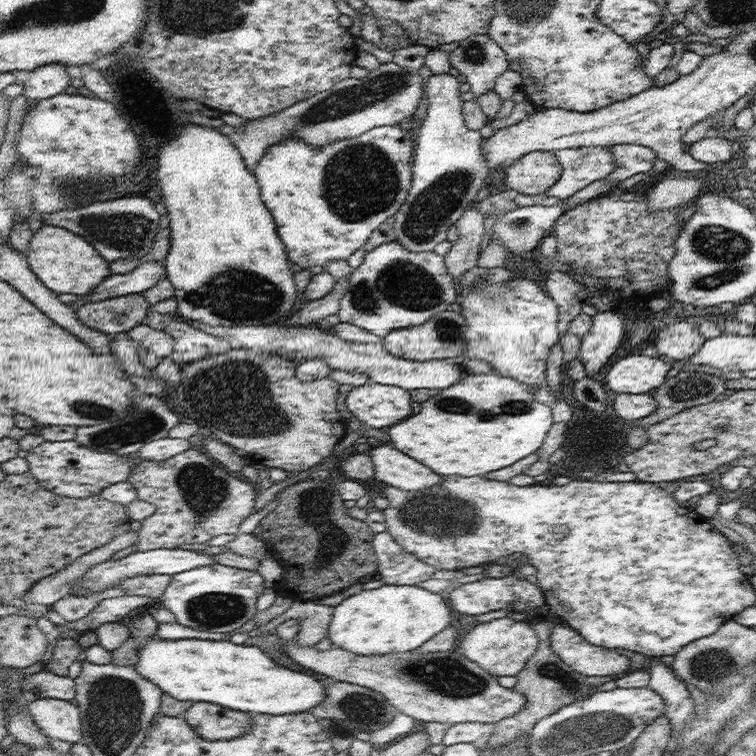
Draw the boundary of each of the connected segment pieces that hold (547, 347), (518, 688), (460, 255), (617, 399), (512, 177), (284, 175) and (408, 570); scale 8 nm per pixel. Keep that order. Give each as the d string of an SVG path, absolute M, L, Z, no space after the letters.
M512 280L508 284L492 284L481 289L467 292L467 295L458 294L459 304L462 306L461 315L468 327L468 354L478 360L484 360L492 365L498 375L513 378L534 388L534 400L553 408L559 399L556 399L549 389L546 380L547 360L553 346L558 345L558 305L550 297L547 289L534 280Z
M544 621L532 627L536 631L539 643L534 654L528 659L526 666L517 674L518 681L512 688L513 691L524 695L527 703L514 716L509 716L495 723L494 733L486 739L488 747L491 749L511 743L524 733L530 733L539 720L553 715L563 706L587 699L590 696L588 694L590 686L586 684L584 675L572 670L552 650L551 636L554 625Z
M474 204L462 213L455 225L459 239L444 256L447 271L454 278L477 265L479 244L485 236L485 215Z
M616 393L611 395L612 408L616 414L628 421L639 421L641 418L656 412L657 403L652 395Z
M534 151L524 155L520 159L505 168L506 177L504 178L509 191L544 197L544 193L554 186L554 183L563 173L563 166L558 162L556 155L550 151Z
M382 126L372 130L368 130L360 136L352 138L345 138L342 140L332 141L330 144L313 147L306 144L302 139L289 138L280 140L278 144L272 145L266 152L266 154L260 159L260 162L255 166L254 174L258 178L258 184L262 188L262 200L266 204L266 208L272 212L276 224L278 224L278 236L280 240L286 244L286 252L288 252L288 258L290 262L294 262L301 266L303 269L308 269L311 266L324 266L327 262L335 260L347 260L347 258L356 252L360 247L363 247L372 231L378 228L380 224L386 222L387 218L396 214L404 201L406 200L409 188L413 181L413 154L415 151L414 141L410 137L410 133L406 130L402 130L400 126Z
M387 531L375 533L373 549L377 556L377 572L386 584L416 585L431 578L436 571L433 566L406 552Z

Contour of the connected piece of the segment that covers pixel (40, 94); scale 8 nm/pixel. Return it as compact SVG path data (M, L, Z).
M45 64L24 75L24 94L34 104L64 93L70 82L71 72L66 71L66 64Z

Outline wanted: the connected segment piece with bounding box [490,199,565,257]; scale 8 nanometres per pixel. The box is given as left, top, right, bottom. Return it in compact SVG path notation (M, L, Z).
M565 200L558 205L544 206L539 201L532 206L518 207L502 213L495 222L491 236L503 242L508 252L526 257L537 252L541 240L551 233L553 224L563 213Z

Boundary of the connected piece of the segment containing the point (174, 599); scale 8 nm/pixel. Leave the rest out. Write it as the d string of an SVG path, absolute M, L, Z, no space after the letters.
M223 564L192 568L171 575L160 604L168 609L176 622L208 632L232 632L244 626L257 612L258 597L264 592L265 582L256 570L244 570Z

